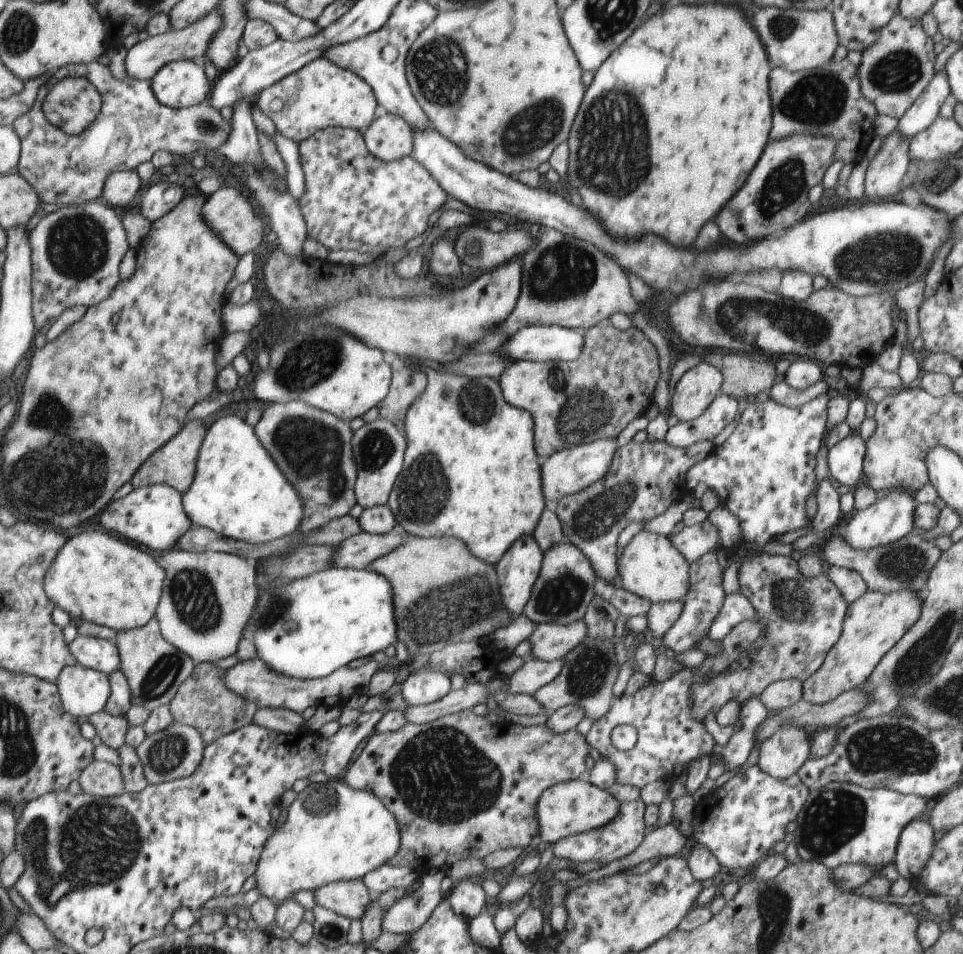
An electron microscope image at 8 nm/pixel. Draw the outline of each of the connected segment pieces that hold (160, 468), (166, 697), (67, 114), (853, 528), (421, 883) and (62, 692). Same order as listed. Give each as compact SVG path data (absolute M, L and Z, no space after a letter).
M203 419L187 422L175 437L172 437L166 445L156 450L144 462L142 468L136 473L136 476L132 477L131 483L133 488L163 484L181 492L186 492L194 484L195 474L198 472L198 458L199 453L202 452L202 440L204 440L204 436L206 436L206 426L204 426Z
M152 618L142 629L117 631L114 642L119 647L119 670L130 686L130 706L144 706L152 712L160 706L169 705L180 686L195 670L195 659L180 652L163 637L157 618Z
M63 77L44 98L42 110L54 126L78 136L102 112L102 95L88 79Z
M890 489L886 496L856 512L841 529L841 536L856 550L872 550L879 545L892 544L912 531L917 506L915 496L910 490Z
M445 869L430 870L419 878L415 887L383 913L381 928L384 933L412 934L420 930L442 900L440 886Z
M80 663L67 666L62 676L56 682L59 688L59 697L63 699L64 710L73 717L86 718L104 711L111 696L110 676L103 671L91 667L83 667Z

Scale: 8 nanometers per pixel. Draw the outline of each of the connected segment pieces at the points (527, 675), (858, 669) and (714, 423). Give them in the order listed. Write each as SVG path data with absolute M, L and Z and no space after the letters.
M536 657L525 660L524 665L508 677L507 694L532 695L545 684L552 682L564 668L564 658L546 662Z
M912 588L890 594L868 590L849 604L840 638L829 650L820 669L803 682L802 700L825 705L843 692L863 686L882 657L916 624L924 599L924 595Z
M722 393L698 418L680 421L670 427L665 441L675 447L687 447L695 442L712 441L738 416L740 407L739 399Z

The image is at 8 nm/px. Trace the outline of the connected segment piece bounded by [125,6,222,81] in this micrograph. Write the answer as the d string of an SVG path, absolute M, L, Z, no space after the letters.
M216 6L216 9L212 10L210 14L206 14L204 18L200 18L198 22L194 22L194 24L190 24L190 26L186 26L182 30L171 30L160 35L144 37L144 40L138 39L137 43L127 50L125 56L126 72L132 78L151 81L156 76L156 73L170 62L179 60L202 61L206 56L206 52L208 52L212 36L218 32L220 26L222 26L222 18L220 18L218 6Z

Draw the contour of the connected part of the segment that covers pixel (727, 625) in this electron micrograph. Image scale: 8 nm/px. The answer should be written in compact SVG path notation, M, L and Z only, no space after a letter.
M742 593L728 594L724 597L724 604L720 608L720 614L712 622L708 637L712 640L724 640L732 628L738 626L744 620L758 620L756 610Z

